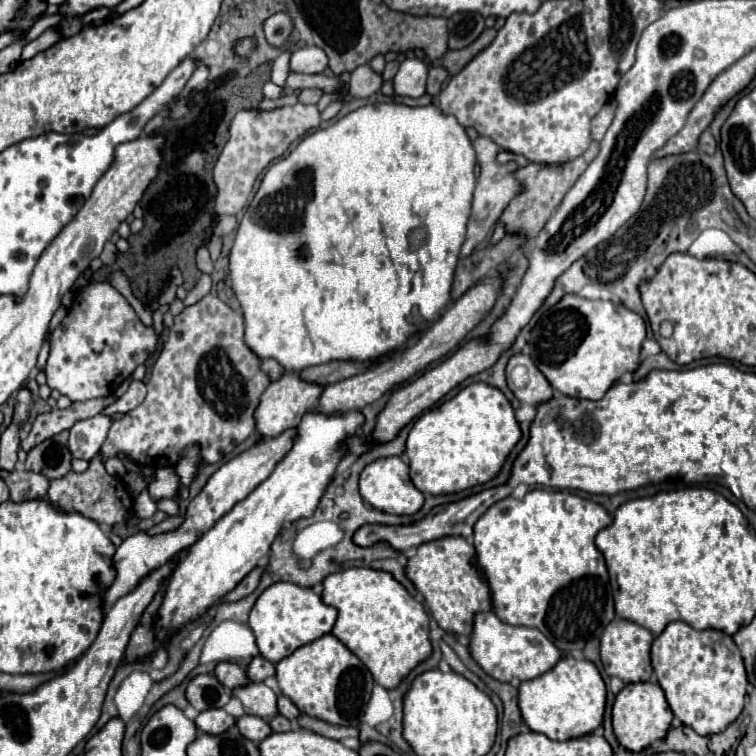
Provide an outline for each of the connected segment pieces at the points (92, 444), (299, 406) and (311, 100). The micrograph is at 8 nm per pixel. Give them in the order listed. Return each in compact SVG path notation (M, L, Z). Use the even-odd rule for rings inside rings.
M103 414L77 422L69 434L71 454L81 460L91 460L99 452L109 426L111 426L111 418Z
M283 372L283 376L269 384L269 388L261 396L261 404L257 408L257 430L263 434L263 438L271 438L281 434L287 428L295 428L301 418L317 404L319 396L323 392L321 384L309 384L301 380L299 372Z
M317 88L301 90L301 94L299 94L299 102L301 102L301 104L317 104L321 96L323 96L323 92L317 90Z

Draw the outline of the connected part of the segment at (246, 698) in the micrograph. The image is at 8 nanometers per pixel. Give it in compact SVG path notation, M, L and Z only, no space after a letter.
M251 682L245 688L237 688L237 690L233 690L233 696L237 696L243 702L245 712L251 716L271 720L279 714L277 694L269 686L265 686L263 682L261 684Z

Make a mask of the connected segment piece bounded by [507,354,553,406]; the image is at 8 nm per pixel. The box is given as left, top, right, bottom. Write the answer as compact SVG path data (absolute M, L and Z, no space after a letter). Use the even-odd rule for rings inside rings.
M515 354L511 360L509 360L509 364L507 364L507 376L509 376L509 388L513 390L513 394L521 400L521 402L525 402L525 404L531 404L531 406L539 406L539 404L543 404L543 402L547 402L547 400L551 400L553 398L553 388L551 388L551 384L545 380L545 376L541 376L541 372L539 372L539 368L533 364L533 360L529 358L529 356L525 356L525 354ZM515 366L525 366L527 368L527 376L529 376L529 380L527 380L527 384L523 386L523 388L517 388L515 384L513 384L513 380L511 380L511 372L513 372L513 368Z

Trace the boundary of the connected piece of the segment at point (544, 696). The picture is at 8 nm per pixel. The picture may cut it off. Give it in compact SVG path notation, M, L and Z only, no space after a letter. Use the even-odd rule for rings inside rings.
M565 656L553 670L519 686L519 708L525 724L551 740L571 740L591 734L603 724L605 704L607 688L595 664L571 656Z

